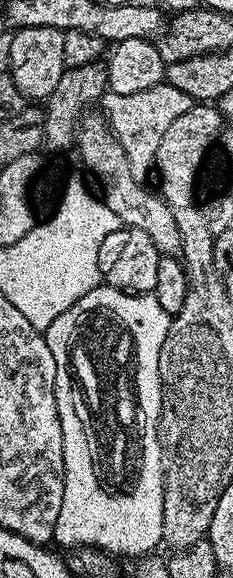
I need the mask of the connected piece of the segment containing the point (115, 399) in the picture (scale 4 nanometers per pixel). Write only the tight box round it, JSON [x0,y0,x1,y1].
[46,286,170,558]

